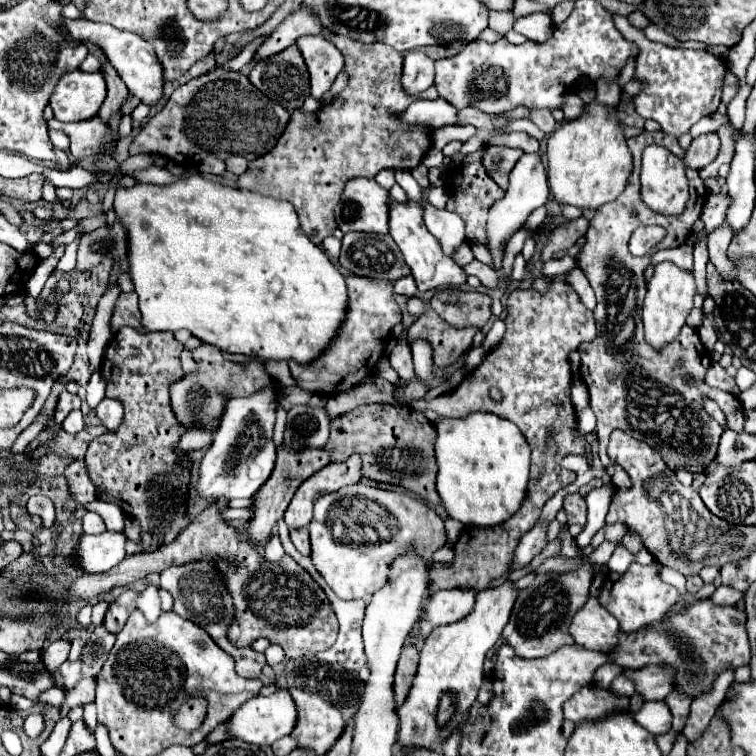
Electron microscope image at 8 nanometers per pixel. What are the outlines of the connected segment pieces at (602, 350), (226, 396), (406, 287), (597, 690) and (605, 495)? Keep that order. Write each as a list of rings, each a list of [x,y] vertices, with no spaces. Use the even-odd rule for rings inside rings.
[[[663,131],[657,133],[641,133],[637,137],[627,139],[627,145],[633,153],[633,173],[627,181],[625,191],[611,203],[605,203],[595,211],[595,217],[589,221],[587,229],[587,243],[581,247],[577,255],[577,267],[585,273],[589,279],[595,295],[597,295],[597,307],[595,307],[595,321],[597,321],[597,339],[591,343],[579,345],[581,355],[581,377],[585,385],[589,387],[591,395],[591,409],[597,415],[597,437],[599,437],[599,457],[603,467],[615,465],[605,449],[609,443],[611,429],[621,427],[627,429],[629,435],[635,435],[641,441],[647,441],[653,449],[657,449],[663,455],[663,461],[671,469],[687,467],[693,473],[701,473],[707,463],[717,455],[719,437],[723,429],[743,431],[743,405],[741,401],[725,393],[721,389],[709,387],[705,383],[705,371],[711,365],[711,353],[701,345],[699,335],[695,329],[685,325],[679,333],[679,337],[663,347],[661,351],[655,351],[651,345],[643,339],[643,321],[641,321],[641,303],[645,297],[647,281],[643,277],[645,269],[651,263],[651,253],[645,257],[633,257],[629,251],[629,237],[631,233],[641,225],[663,225],[667,229],[669,247],[679,247],[687,241],[691,235],[693,223],[699,219],[701,209],[705,205],[705,195],[699,193],[691,185],[691,199],[679,217],[665,217],[659,213],[653,213],[639,195],[639,171],[641,171],[641,153],[649,145],[661,145],[673,153],[683,153],[683,149],[677,143],[677,137],[665,135]],[[613,373],[615,379],[611,381],[607,375]],[[683,375],[691,375],[693,381],[687,381]],[[707,395],[717,401],[717,405],[725,411],[727,425],[721,427],[717,421],[713,421],[703,405],[701,397]]]
[[[201,345],[193,349],[193,359],[197,363],[197,371],[191,375],[183,375],[169,387],[171,409],[175,411],[175,417],[185,429],[205,427],[211,433],[215,433],[219,427],[219,419],[227,407],[227,401],[237,397],[249,397],[273,385],[273,377],[267,373],[265,365],[257,359],[251,359],[247,363],[233,363],[227,361],[221,355],[221,351],[213,345]]]
[[[407,275],[407,277],[403,277],[403,279],[397,279],[397,281],[393,283],[393,287],[395,287],[395,293],[405,295],[405,297],[413,297],[413,295],[417,293],[417,285],[415,285],[413,275]]]
[[[587,685],[583,691],[577,691],[571,699],[567,699],[563,705],[563,715],[565,719],[579,723],[585,719],[601,717],[613,709],[629,709],[629,697],[615,695],[611,689]]]
[[[603,483],[601,487],[595,487],[587,493],[587,507],[589,507],[589,517],[587,517],[587,527],[575,537],[575,543],[579,547],[589,545],[591,537],[605,525],[605,515],[609,511],[611,499],[615,495],[613,483]]]

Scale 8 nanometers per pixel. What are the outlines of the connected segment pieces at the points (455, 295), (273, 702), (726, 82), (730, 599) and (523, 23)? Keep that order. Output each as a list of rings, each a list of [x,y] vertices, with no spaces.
[[[445,287],[435,291],[429,307],[457,329],[467,325],[483,327],[491,317],[489,295],[479,291],[461,291],[459,287]]]
[[[279,689],[267,697],[257,695],[257,697],[249,699],[247,703],[243,703],[239,709],[235,709],[235,713],[223,723],[227,727],[227,733],[233,739],[243,739],[243,741],[255,743],[259,747],[273,745],[277,739],[281,739],[293,731],[293,727],[295,727],[295,703],[285,689]]]
[[[727,69],[725,77],[723,77],[723,97],[721,97],[721,101],[725,105],[729,105],[731,99],[737,95],[737,91],[739,91],[739,77],[731,69]]]
[[[719,585],[719,587],[715,589],[715,593],[711,595],[711,601],[713,601],[715,605],[735,605],[735,603],[737,603],[741,597],[743,597],[743,595],[735,593],[733,589]]]
[[[531,13],[525,17],[517,17],[513,23],[513,31],[525,35],[531,41],[543,43],[553,33],[553,21],[545,13]]]

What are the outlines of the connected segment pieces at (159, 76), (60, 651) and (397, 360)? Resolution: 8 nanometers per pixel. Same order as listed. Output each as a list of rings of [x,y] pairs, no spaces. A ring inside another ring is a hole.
[[[85,17],[79,19],[63,19],[65,31],[71,35],[73,41],[81,43],[93,43],[101,49],[101,53],[107,57],[107,61],[115,67],[127,89],[139,97],[143,103],[153,105],[161,99],[163,93],[163,67],[159,65],[159,59],[151,47],[151,43],[143,41],[143,37],[131,33],[131,31],[119,31],[117,27],[109,23],[95,23]]]
[[[69,639],[53,641],[53,643],[43,651],[43,663],[45,663],[47,671],[51,671],[51,675],[55,675],[55,671],[59,669],[59,665],[65,663],[67,655],[69,655]]]
[[[407,343],[395,345],[393,351],[391,351],[391,355],[389,355],[389,359],[391,359],[391,367],[395,371],[399,371],[399,377],[403,381],[411,381],[415,377],[415,373],[413,373],[413,361],[411,361],[411,347]]]

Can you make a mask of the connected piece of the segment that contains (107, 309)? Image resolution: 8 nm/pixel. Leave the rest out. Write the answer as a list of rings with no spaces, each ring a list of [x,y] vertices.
[[[101,303],[97,307],[97,315],[93,319],[93,327],[91,327],[89,341],[87,341],[87,355],[89,355],[89,361],[91,361],[91,371],[95,371],[101,365],[103,351],[113,337],[111,329],[109,329],[109,317],[111,317],[113,305],[115,303]]]

